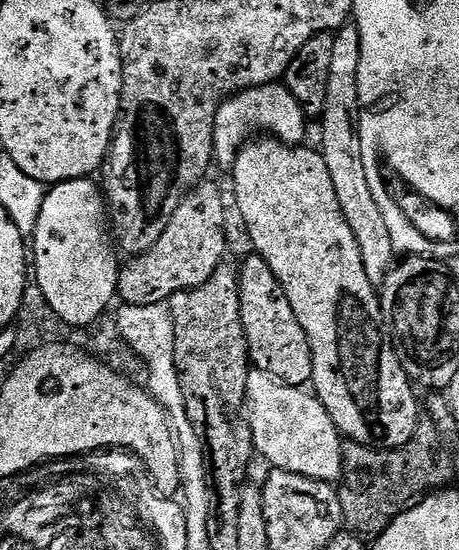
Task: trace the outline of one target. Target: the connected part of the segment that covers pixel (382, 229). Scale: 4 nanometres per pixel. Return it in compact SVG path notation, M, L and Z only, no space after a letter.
M350 22L333 33L333 37L332 71L328 73L328 98L324 98L324 110L320 117L322 123L320 151L328 165L332 186L336 186L340 210L344 210L348 226L352 226L352 234L356 234L356 243L360 245L360 258L364 258L364 271L368 273L368 282L382 286L385 285L386 275L396 263L396 253L392 246L392 234L388 234L388 226L384 222L384 214L380 214L380 206L376 206L376 198L372 198L372 186L368 186L368 174L364 166L362 130L358 123L360 110L358 79L362 41L359 29L355 25L353 28L353 23Z

